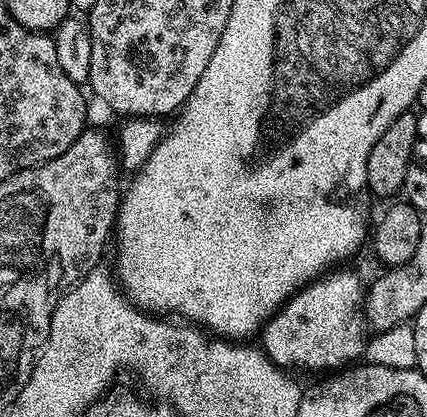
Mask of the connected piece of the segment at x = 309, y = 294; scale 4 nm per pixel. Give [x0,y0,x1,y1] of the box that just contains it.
[260,266,368,373]

